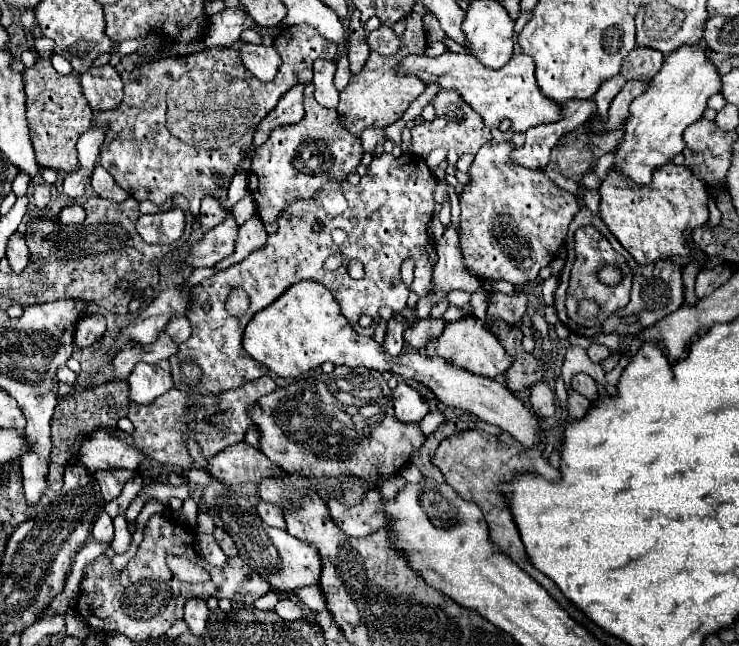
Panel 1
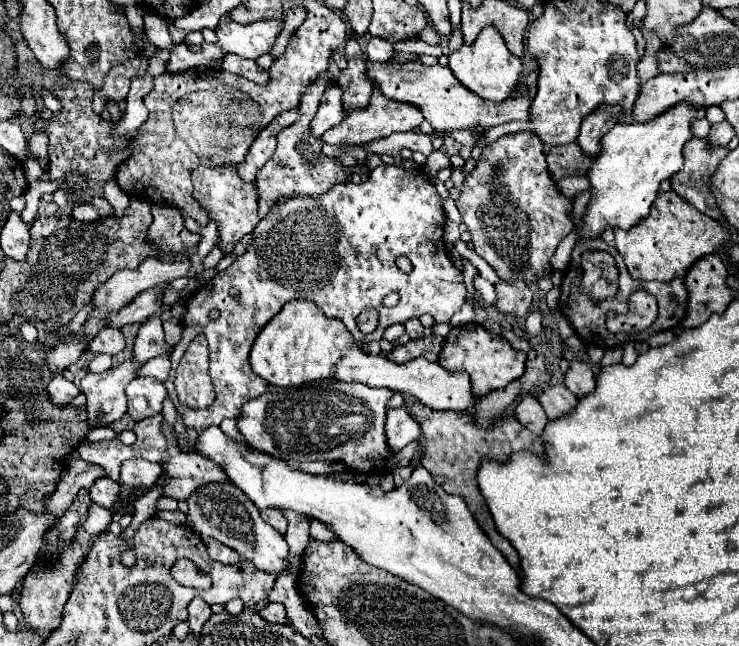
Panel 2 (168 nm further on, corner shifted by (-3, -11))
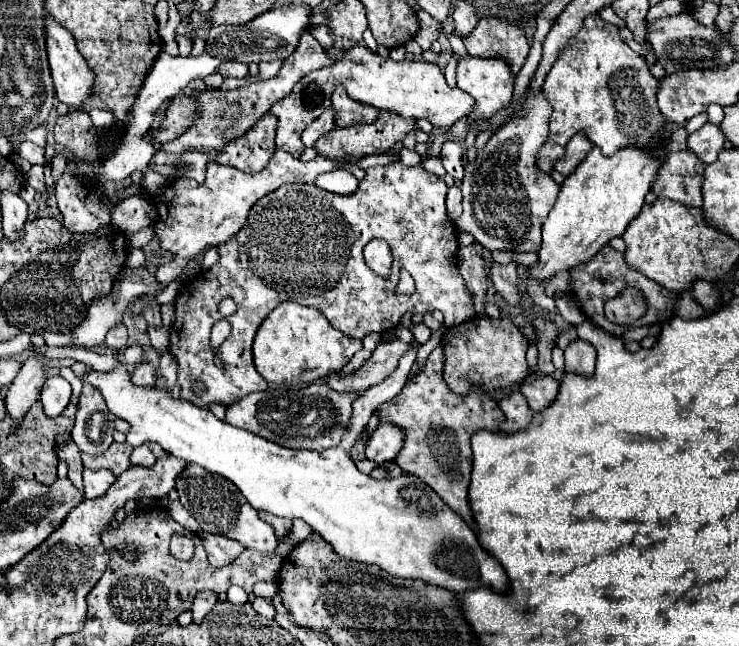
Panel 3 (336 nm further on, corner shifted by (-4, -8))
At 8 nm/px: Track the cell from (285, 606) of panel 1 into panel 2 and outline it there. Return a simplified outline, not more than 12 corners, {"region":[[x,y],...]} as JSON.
{"region":[[268,604],[260,616],[272,624],[286,624],[286,608]]}

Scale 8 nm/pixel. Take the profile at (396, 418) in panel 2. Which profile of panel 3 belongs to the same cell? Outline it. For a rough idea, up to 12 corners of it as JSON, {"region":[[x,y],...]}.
{"region":[[381,421],[367,443],[367,459],[393,461],[403,445],[403,431]]}

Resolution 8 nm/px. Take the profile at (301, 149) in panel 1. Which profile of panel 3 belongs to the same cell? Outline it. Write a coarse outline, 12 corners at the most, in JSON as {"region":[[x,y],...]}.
{"region":[[353,45],[271,107],[275,145],[301,131],[343,85],[353,100],[449,129],[473,107],[437,63]]}

